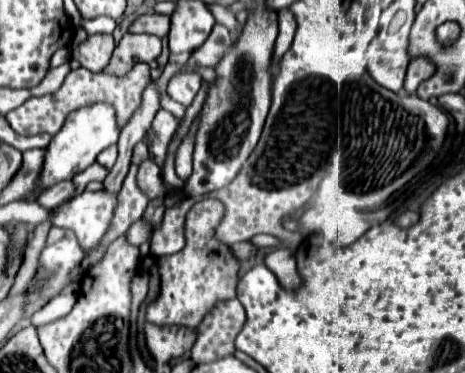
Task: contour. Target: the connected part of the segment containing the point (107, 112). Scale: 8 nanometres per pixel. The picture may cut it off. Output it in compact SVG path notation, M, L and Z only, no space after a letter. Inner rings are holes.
M94 104L88 108L80 108L76 112L72 112L62 130L52 138L52 142L46 148L46 158L44 158L44 166L40 172L40 180L38 180L38 188L46 190L62 180L70 180L74 178L78 172L86 170L90 164L96 162L96 156L106 150L108 146L118 142L118 128L116 128L116 118L114 118L114 108L108 104Z

